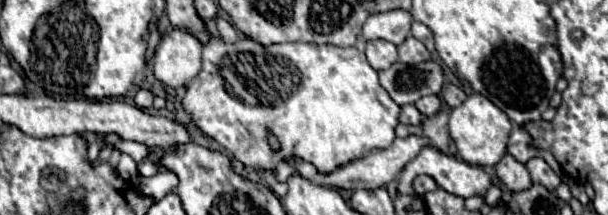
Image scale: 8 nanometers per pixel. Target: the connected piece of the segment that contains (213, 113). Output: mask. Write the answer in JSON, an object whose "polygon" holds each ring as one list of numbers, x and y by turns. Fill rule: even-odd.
{"polygon":[[211,36,209,42,203,48,203,70,199,72,197,78,193,78,187,84,187,92,183,96,181,102,183,110,187,114,191,114,191,120,197,124,197,128,207,134,209,138,217,140,221,146,225,146,227,150,233,152,233,156,243,162,245,166,253,168,255,172,263,174,265,170,277,170,277,166,281,162,289,162,289,158,301,158,303,162,313,164,317,170,321,170,321,174,329,174,329,170,337,170,337,166,345,166,345,162,353,162,353,158,361,158,361,154,369,154,369,150,383,150,385,146,393,144,395,138,395,126,397,126,397,118,399,118,399,104,395,104,391,100,391,96,383,90,383,86,377,80,377,72,369,66,367,58,363,52,359,52,357,48,349,46,349,48,339,48,339,46,325,46,325,44,303,44,303,42,289,42,289,44,273,44,269,46,269,50,265,46,261,46,259,42,253,42,251,38,243,38,239,42,227,44,223,38,215,38],[269,134,273,134,279,140,279,148,273,150,273,146,269,146]]}

